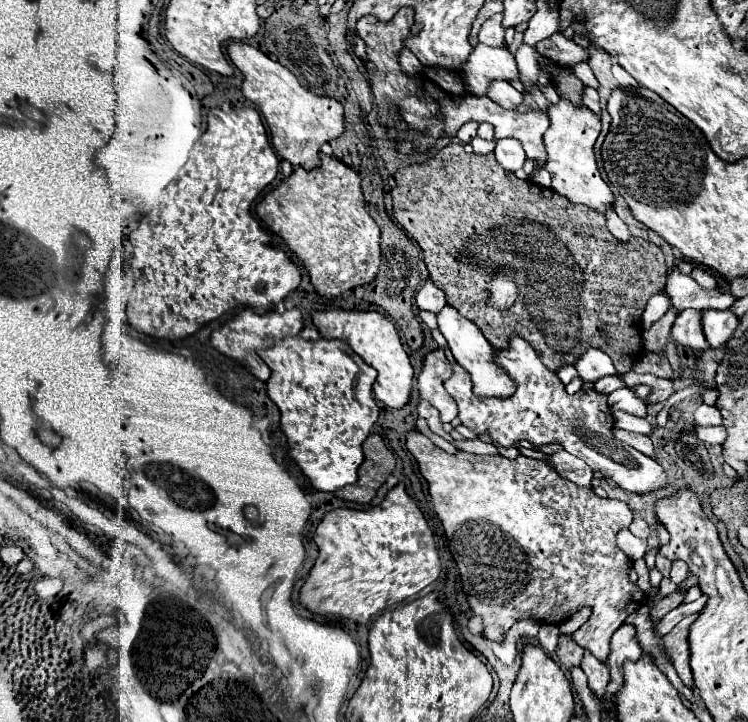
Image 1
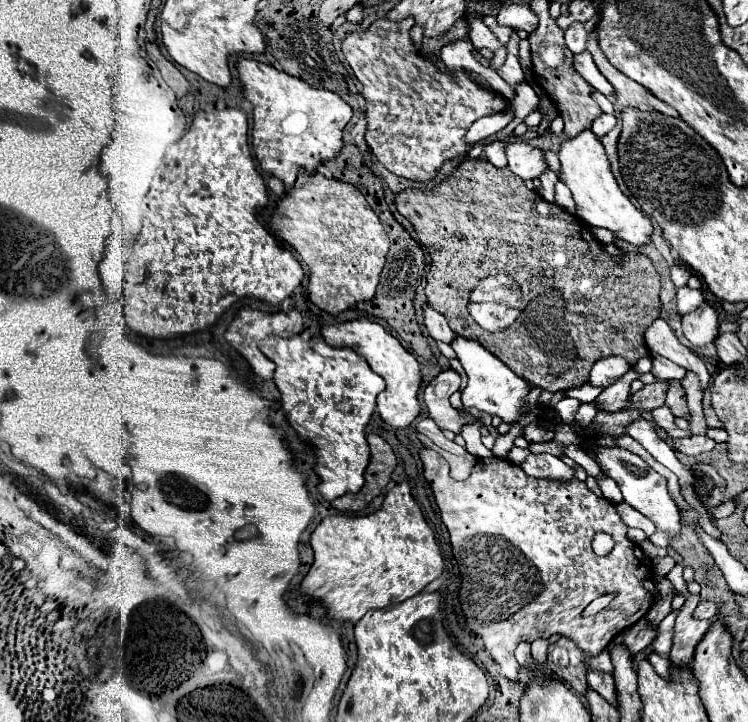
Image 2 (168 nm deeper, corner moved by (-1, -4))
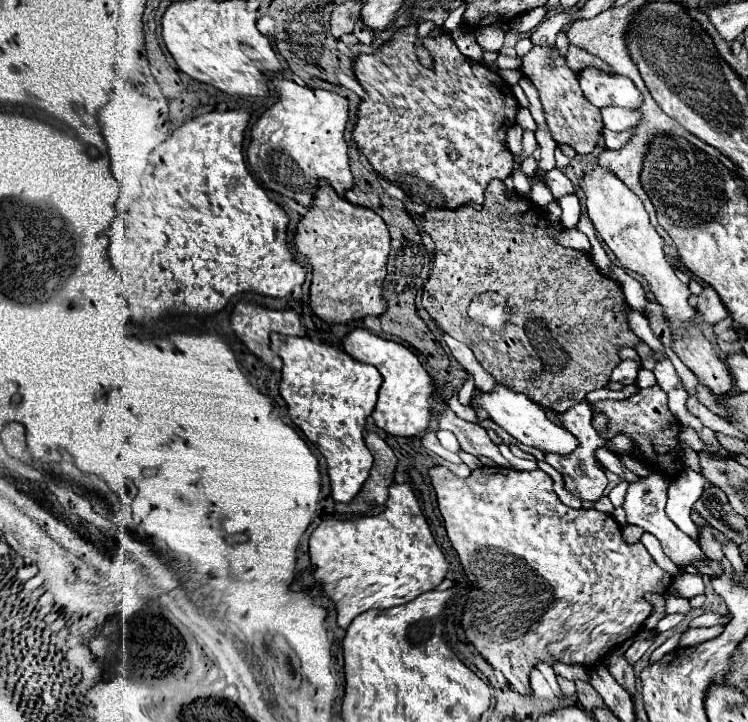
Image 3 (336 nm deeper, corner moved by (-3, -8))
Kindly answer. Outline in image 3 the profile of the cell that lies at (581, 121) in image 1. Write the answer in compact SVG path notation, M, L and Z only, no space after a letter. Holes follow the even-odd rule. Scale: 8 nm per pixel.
M596 166L590 172L578 176L578 186L586 194L586 206L588 206L588 216L598 230L598 236L602 242L608 244L608 248L618 256L620 264L646 276L650 282L650 290L654 292L656 300L664 306L666 318L672 326L674 334L674 352L682 358L682 362L698 376L702 384L706 384L712 394L730 394L732 390L732 376L728 372L728 366L724 360L712 350L710 342L702 336L700 328L694 322L694 308L688 306L688 296L690 290L686 284L682 284L674 268L668 264L664 256L664 240L662 236L654 230L654 226L648 220L648 212L642 206L642 200L610 170L604 166Z

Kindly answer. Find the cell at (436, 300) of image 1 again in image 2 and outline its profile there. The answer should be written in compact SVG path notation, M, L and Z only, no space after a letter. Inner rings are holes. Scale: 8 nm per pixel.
M428 304L424 306L424 324L426 324L426 328L434 340L446 342L446 344L454 342L456 334L450 330L446 318L442 314L438 314L434 308L430 308Z

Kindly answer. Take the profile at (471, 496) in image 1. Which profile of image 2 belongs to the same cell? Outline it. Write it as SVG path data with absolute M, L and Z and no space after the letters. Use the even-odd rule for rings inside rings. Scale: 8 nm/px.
M424 448L420 452L420 460L424 464L424 478L430 482L440 508L442 522L450 532L454 558L460 566L460 592L466 592L466 604L470 604L470 608L462 608L466 624L472 634L482 638L486 652L500 664L502 674L508 680L518 682L520 664L514 658L514 650L520 642L534 642L538 638L560 634L574 640L580 650L600 654L614 636L636 624L652 608L654 598L642 586L646 578L654 578L652 560L640 550L638 544L626 538L628 526L624 526L620 520L614 504L610 504L606 498L598 498L586 488L584 482L576 478L566 482L534 478L528 476L520 466L494 456L480 458L472 468L470 478L456 482L448 474L448 462L434 450ZM598 532L610 534L616 542L614 550L604 558L596 556L590 546L592 536ZM604 594L614 594L612 602L590 618L582 618L582 610L594 598Z

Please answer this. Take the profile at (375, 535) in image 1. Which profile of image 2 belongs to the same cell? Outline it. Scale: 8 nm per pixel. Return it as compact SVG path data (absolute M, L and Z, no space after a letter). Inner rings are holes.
M408 482L396 484L380 510L368 516L326 516L312 532L314 564L302 580L302 594L322 600L334 620L358 622L368 610L404 602L422 592L442 570L442 554L412 498Z

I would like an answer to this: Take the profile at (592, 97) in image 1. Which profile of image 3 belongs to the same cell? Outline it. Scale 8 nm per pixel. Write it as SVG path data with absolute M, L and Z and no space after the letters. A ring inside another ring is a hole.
M608 128L602 130L602 138L604 138L604 146L606 148L620 148L624 146L624 142L628 142L632 136L632 130L626 130L626 132L612 132Z

